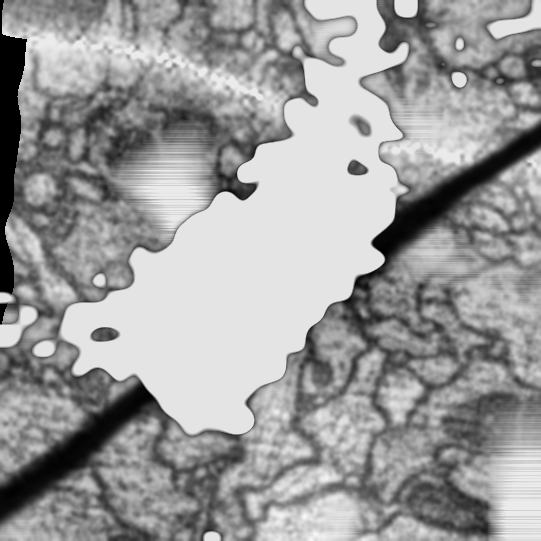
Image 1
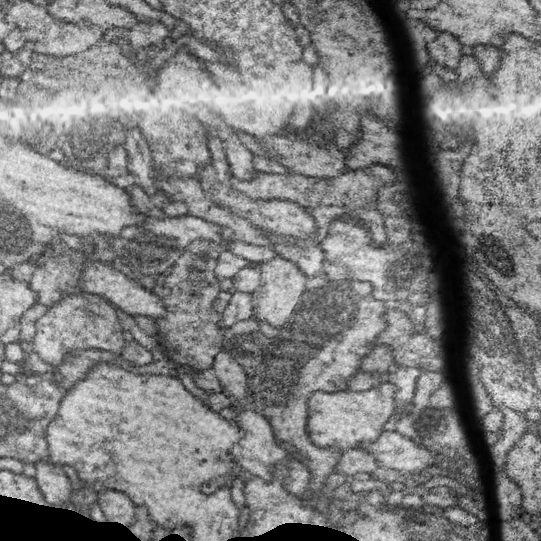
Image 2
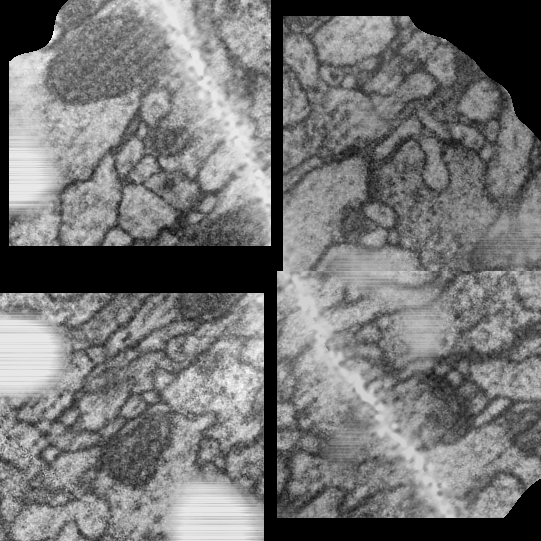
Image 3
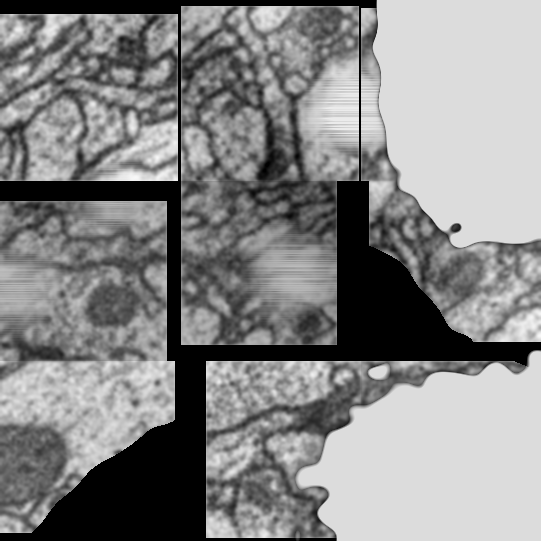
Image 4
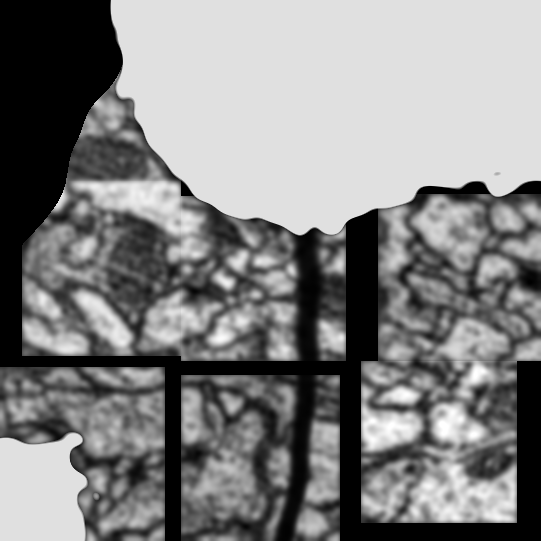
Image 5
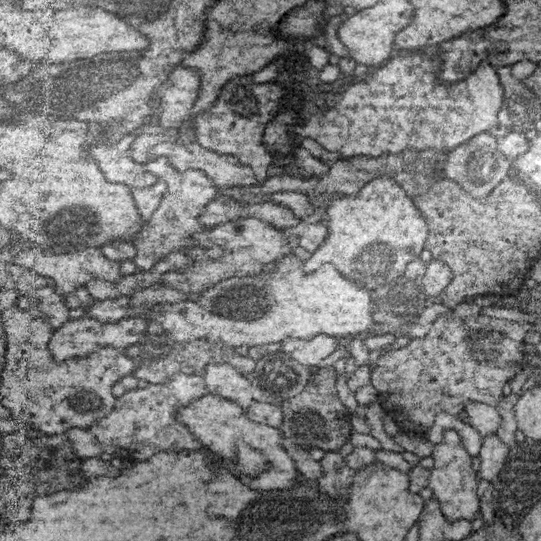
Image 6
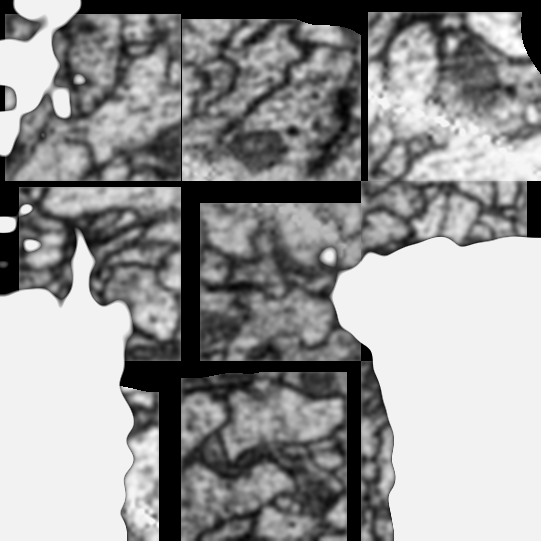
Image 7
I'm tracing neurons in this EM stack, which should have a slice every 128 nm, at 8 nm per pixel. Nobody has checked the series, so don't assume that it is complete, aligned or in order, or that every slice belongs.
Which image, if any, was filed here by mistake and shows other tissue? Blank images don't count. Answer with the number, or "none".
none

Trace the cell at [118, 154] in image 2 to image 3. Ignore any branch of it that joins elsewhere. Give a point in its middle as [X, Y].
[386, 216]

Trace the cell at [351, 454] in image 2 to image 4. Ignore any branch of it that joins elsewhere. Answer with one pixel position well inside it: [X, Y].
[159, 74]

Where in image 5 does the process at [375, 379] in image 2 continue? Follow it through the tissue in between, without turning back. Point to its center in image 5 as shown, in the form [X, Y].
[426, 255]

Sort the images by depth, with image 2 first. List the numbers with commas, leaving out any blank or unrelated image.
2, 5, 7, 4, 3, 6, 1

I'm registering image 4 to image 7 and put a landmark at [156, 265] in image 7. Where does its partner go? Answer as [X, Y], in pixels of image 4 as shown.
[195, 118]

